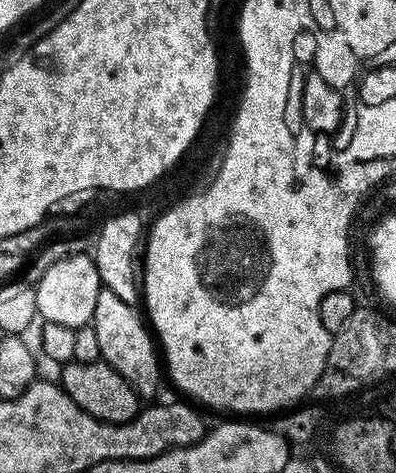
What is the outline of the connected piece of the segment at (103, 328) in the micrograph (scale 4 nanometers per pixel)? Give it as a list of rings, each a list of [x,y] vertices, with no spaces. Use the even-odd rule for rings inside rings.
[[[102,289],[98,293],[98,305],[94,305],[94,317],[90,326],[94,333],[98,333],[100,359],[109,363],[136,390],[137,395],[147,397],[160,387],[162,359],[145,316],[139,310],[136,312],[136,309],[133,304],[122,301],[118,293]]]

